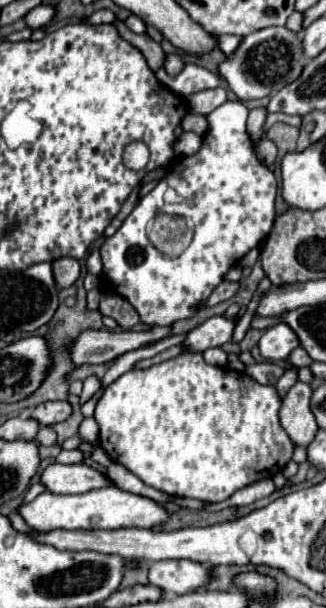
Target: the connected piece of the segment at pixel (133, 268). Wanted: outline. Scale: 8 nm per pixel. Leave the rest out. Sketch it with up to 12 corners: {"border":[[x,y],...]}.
{"border":[[248,108],[202,140],[202,214],[186,252],[146,238],[168,178],[100,248],[104,282],[142,324],[198,314],[270,234],[278,182]]}

